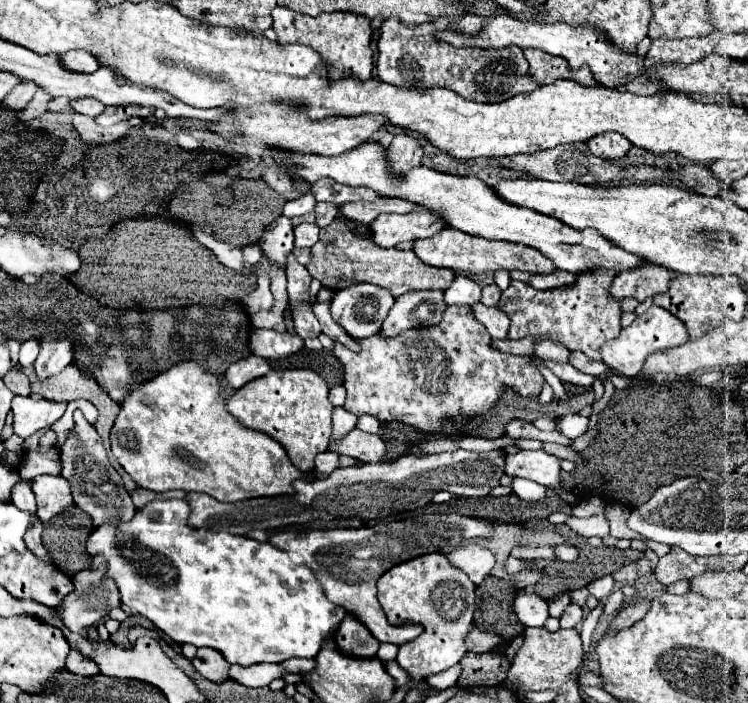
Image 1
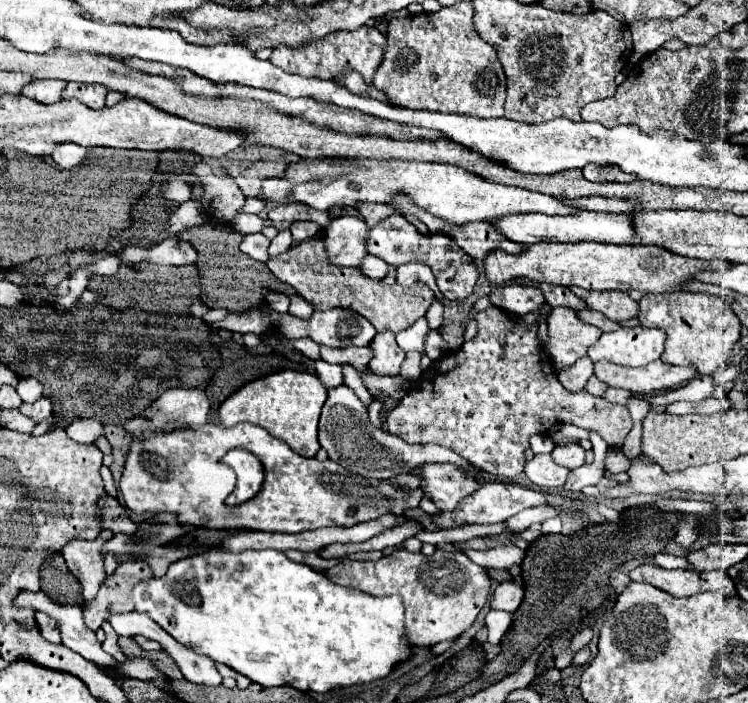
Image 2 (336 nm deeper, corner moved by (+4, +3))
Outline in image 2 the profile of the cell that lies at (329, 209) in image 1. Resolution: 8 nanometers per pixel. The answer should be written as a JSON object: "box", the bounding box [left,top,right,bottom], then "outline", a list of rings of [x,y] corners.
{"box":[291,222,319,242],"outline":[[[293,222],[291,224],[291,234],[295,238],[295,242],[303,242],[307,238],[313,238],[319,230],[317,222]]]}

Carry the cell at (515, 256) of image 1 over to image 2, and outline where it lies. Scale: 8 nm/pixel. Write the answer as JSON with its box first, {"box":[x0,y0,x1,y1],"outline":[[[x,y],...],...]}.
{"box":[483,242,729,292],"outline":[[[577,242],[577,244],[527,244],[523,254],[507,254],[505,250],[491,250],[483,258],[485,276],[491,284],[505,284],[515,278],[529,278],[537,284],[555,286],[579,286],[587,290],[645,290],[645,292],[673,292],[685,280],[701,270],[727,268],[729,262],[723,260],[695,260],[671,254],[661,246],[615,246],[599,242]]]}

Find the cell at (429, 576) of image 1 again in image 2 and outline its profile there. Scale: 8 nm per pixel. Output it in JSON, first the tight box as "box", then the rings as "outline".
{"box":[325,548,491,648],"outline":[[[441,548],[431,556],[393,550],[377,562],[343,560],[329,568],[325,576],[339,586],[359,588],[371,596],[399,594],[405,604],[405,638],[411,646],[419,648],[459,638],[473,624],[491,594],[491,580],[485,568],[477,566],[463,552],[447,552]]]}

